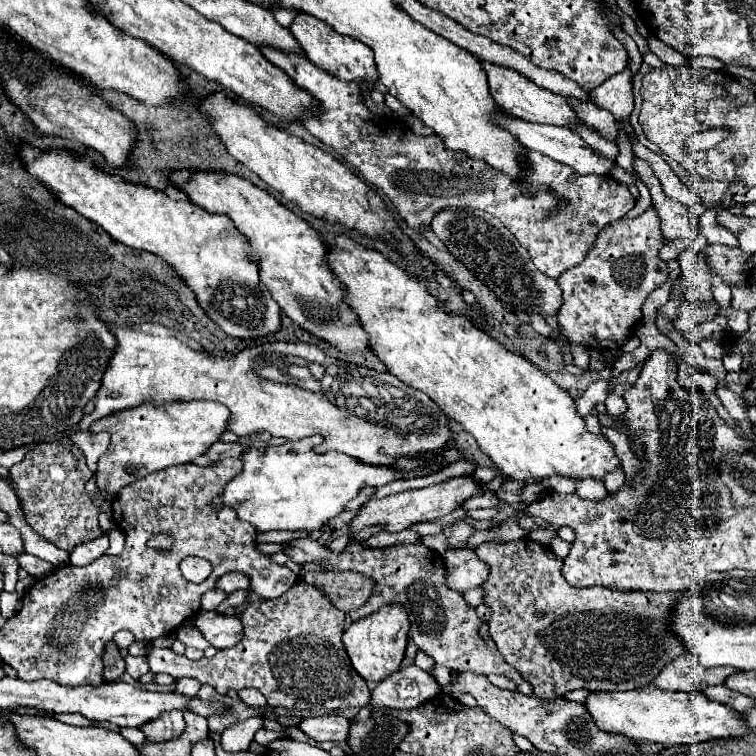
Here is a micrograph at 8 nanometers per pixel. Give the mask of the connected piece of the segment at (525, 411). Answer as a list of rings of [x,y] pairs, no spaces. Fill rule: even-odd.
[[[337,234],[335,244],[329,246],[327,266],[345,284],[345,302],[357,314],[361,328],[367,332],[367,346],[371,352],[393,376],[425,392],[449,418],[457,420],[467,432],[471,432],[479,448],[489,454],[501,474],[521,482],[529,478],[547,478],[551,474],[563,474],[571,480],[603,480],[609,470],[621,466],[613,444],[605,436],[593,436],[585,430],[583,418],[575,412],[573,398],[543,370],[523,356],[507,350],[465,316],[445,312],[443,304],[437,302],[437,298],[431,296],[417,278],[393,264],[387,256],[357,244],[347,234]]]

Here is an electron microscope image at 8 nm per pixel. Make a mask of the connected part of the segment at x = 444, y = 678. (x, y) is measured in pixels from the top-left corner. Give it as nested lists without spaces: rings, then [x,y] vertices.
[[[434,665],[433,676],[441,687],[449,684],[449,682],[453,680],[455,674],[457,673],[451,669],[445,668],[444,666]]]

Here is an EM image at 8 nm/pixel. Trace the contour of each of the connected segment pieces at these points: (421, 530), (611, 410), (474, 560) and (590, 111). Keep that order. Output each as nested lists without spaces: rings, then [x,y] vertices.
[[[417,522],[417,524],[411,524],[409,530],[417,532],[419,536],[435,536],[435,534],[441,534],[445,530],[443,524],[437,524],[437,522]]]
[[[609,394],[607,400],[605,400],[605,406],[607,406],[607,414],[613,416],[613,418],[619,418],[619,414],[623,414],[627,410],[625,400],[617,394]]]
[[[447,550],[443,554],[447,566],[447,584],[457,592],[467,592],[469,588],[481,586],[489,576],[489,564],[477,558],[473,550]]]
[[[571,100],[571,104],[575,104],[575,108],[579,108],[579,116],[583,116],[583,120],[587,120],[587,124],[591,124],[593,128],[599,128],[599,132],[603,132],[605,140],[607,140],[607,136],[611,136],[611,142],[617,140],[615,118],[609,110],[599,108],[595,104],[583,104],[583,100]]]

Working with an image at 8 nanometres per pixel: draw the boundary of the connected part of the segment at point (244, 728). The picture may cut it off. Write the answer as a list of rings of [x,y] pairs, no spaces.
[[[253,716],[247,718],[243,722],[237,722],[233,726],[229,726],[223,734],[221,734],[221,746],[225,752],[241,752],[241,750],[249,750],[249,744],[253,742],[255,732],[263,728],[263,718],[261,716]]]

